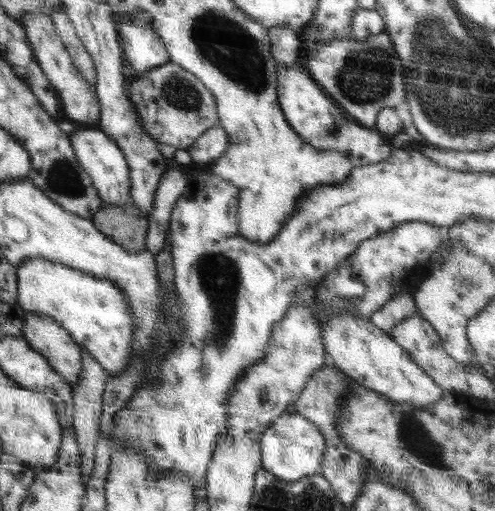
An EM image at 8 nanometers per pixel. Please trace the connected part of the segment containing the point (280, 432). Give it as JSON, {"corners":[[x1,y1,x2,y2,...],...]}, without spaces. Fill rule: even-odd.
{"corners":[[282,413,261,436,262,468,283,481,294,482,299,478,320,474,325,452,325,437,315,423,299,413]]}

